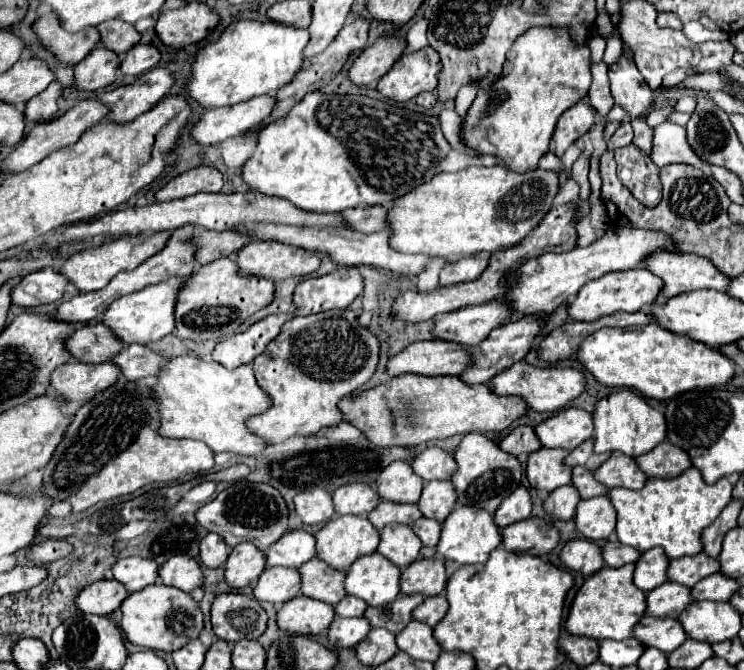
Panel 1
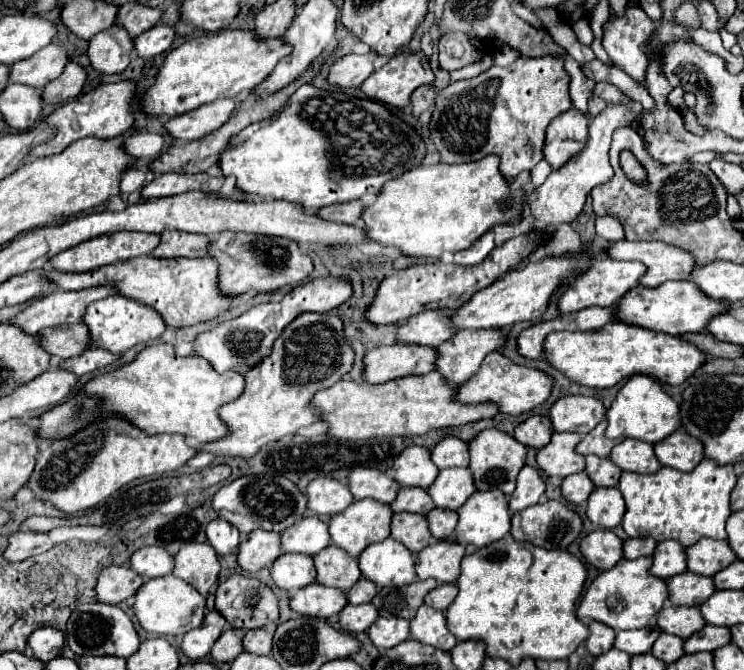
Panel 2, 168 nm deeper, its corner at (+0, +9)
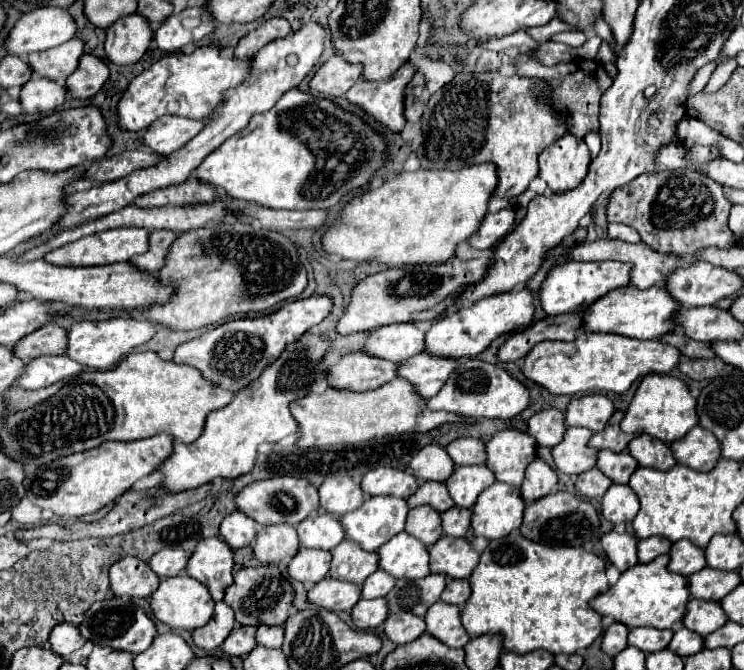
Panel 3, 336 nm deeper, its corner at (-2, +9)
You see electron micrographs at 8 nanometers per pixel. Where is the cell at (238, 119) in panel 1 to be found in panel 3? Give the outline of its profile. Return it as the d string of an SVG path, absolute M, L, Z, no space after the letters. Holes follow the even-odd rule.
M161 117L141 135L141 141L153 153L165 157L175 149L181 149L191 137L195 137L195 133L203 129L205 123L205 119L193 121L185 117Z

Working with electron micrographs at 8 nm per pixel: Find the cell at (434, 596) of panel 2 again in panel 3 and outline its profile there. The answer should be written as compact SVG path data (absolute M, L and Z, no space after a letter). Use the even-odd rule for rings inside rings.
M449 579L447 581L447 587L445 587L443 595L441 595L441 599L445 603L453 603L453 605L463 607L469 595L471 595L469 579Z

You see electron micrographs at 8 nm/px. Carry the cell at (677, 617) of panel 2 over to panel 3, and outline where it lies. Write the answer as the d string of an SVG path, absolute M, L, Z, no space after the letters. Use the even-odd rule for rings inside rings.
M691 599L687 605L687 613L683 617L683 625L687 629L693 629L695 633L701 633L703 637L723 627L725 623L727 623L727 615L723 613L719 601Z

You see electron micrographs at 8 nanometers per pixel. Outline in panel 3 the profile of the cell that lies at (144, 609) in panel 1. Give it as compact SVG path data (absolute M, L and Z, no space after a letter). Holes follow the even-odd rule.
M177 575L177 577L167 577L161 579L157 591L151 595L151 607L153 613L159 621L167 623L173 629L187 629L193 631L197 627L203 627L209 623L211 615L213 615L213 607L215 601L209 593L207 587L203 587L197 579L189 577L189 575Z

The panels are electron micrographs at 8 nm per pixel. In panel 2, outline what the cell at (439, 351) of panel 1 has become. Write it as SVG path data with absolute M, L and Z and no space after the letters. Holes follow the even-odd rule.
M389 345L371 349L365 355L365 381L385 383L407 375L425 375L437 369L437 351L427 345Z

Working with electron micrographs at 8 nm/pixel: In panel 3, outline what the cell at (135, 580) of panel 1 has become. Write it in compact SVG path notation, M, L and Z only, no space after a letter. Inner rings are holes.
M167 547L167 549L161 549L159 553L155 553L149 559L149 565L163 579L163 577L173 577L173 575L185 573L187 561L189 561L189 553L187 551L175 549L175 547Z

